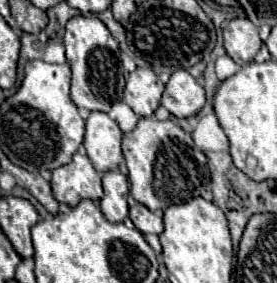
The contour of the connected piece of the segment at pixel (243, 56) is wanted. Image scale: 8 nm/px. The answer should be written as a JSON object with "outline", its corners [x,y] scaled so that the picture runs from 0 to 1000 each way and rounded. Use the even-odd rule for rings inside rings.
{"outline":[[[834,67],[812,102],[805,102],[805,145],[812,145],[812,180],[819,194],[856,223],[884,230],[913,216],[928,180],[942,173],[942,138],[935,138],[935,102],[899,81],[899,67]]]}

